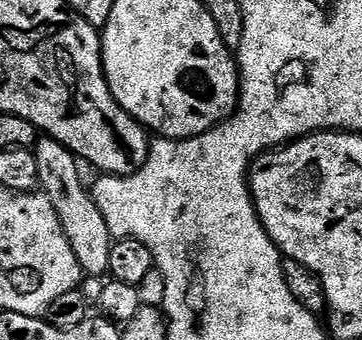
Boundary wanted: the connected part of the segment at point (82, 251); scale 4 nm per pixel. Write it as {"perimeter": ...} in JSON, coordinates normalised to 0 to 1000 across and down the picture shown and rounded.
{"perimeter":[[[116,397],[88,438],[97,476],[108,488],[102,535],[110,562],[141,594],[141,606],[152,606],[152,629],[174,665],[174,688],[185,688],[185,712],[196,712],[196,735],[207,735],[207,759],[227,803],[238,815],[287,815],[301,794],[318,700],[301,682],[301,647],[285,641],[273,606],[257,588],[240,529],[235,541],[224,521],[227,485],[215,462],[196,441],[185,441],[185,429],[130,397]]]}

